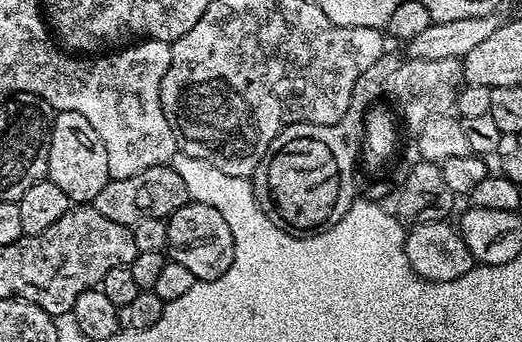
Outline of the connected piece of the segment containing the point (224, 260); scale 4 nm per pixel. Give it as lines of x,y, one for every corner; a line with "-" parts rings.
188,201
181,209
177,209
177,213
170,215
165,222
167,225
166,254
169,256
170,262
185,265
185,269
189,269
189,273
193,273
196,281
200,283
213,281
217,277
221,277
221,273
225,273
225,269
229,269
229,265
233,265
235,256
233,233
229,230
225,217
221,217
221,213
217,213
217,209
213,209
213,205

